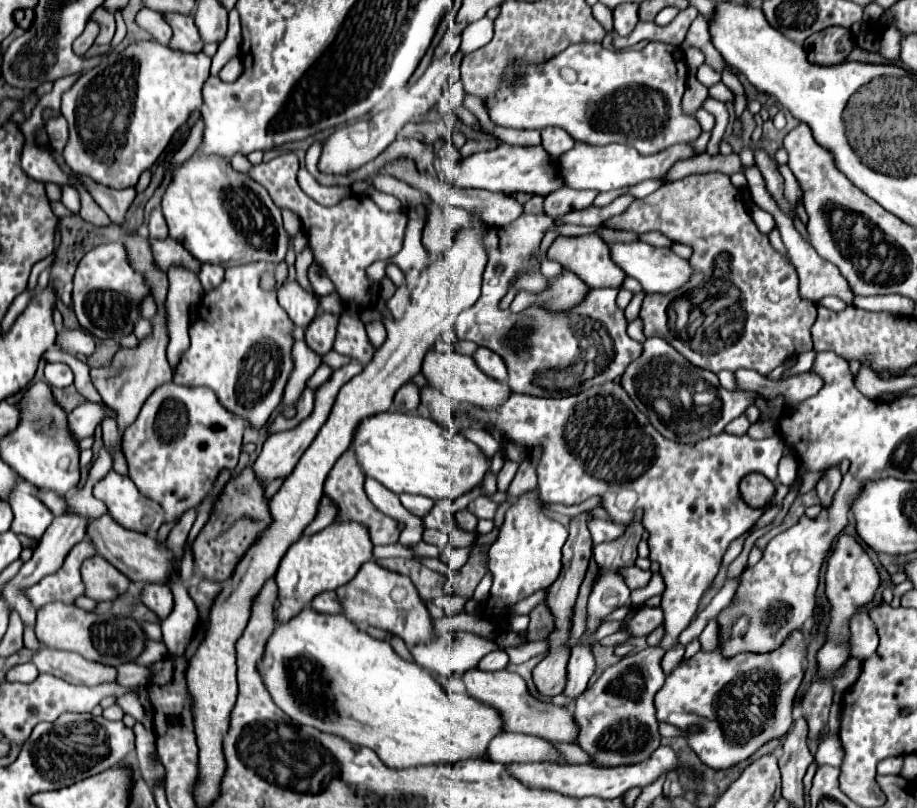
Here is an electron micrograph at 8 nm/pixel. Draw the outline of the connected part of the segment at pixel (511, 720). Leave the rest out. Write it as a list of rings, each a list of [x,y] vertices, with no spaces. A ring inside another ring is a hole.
[[[506,669],[500,671],[466,671],[466,675],[462,675],[462,681],[466,685],[466,693],[470,697],[474,697],[476,701],[494,707],[498,713],[502,713],[502,727],[506,731],[514,731],[514,733],[524,733],[524,735],[536,735],[548,741],[564,741],[564,743],[572,743],[578,729],[574,723],[574,715],[572,711],[568,711],[566,707],[556,707],[552,703],[544,703],[536,697],[532,697],[526,689],[526,683],[520,675],[510,673]]]

